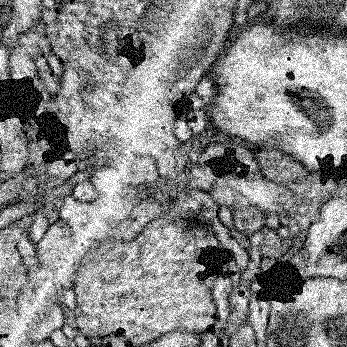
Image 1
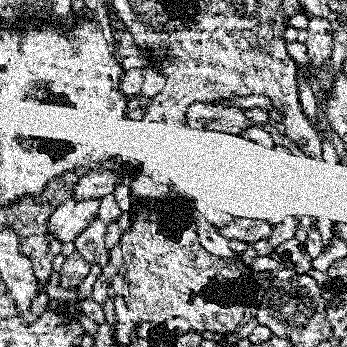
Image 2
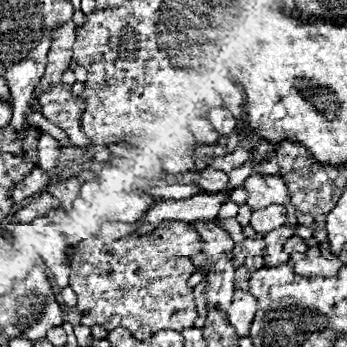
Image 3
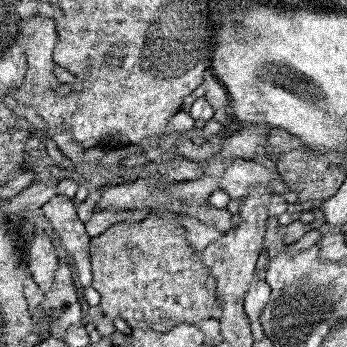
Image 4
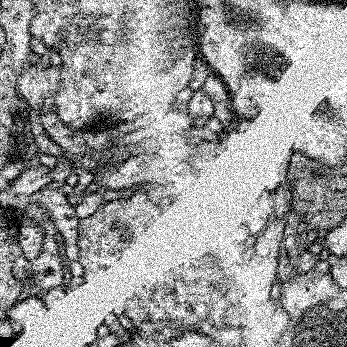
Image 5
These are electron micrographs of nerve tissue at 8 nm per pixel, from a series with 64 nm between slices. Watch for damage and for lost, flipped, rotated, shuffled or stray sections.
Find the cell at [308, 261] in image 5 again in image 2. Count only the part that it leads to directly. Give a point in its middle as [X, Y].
[74, 271]

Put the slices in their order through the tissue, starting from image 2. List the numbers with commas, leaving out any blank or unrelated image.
2, 1, 3, 4, 5

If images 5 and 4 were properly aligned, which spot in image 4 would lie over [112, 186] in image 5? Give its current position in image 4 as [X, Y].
[122, 206]

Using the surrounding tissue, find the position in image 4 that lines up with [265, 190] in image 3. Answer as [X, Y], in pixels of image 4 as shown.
[256, 179]

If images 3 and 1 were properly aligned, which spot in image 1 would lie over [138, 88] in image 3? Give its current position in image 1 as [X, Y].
[127, 94]

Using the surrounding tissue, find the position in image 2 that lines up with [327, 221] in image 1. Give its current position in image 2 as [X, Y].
[14, 253]

